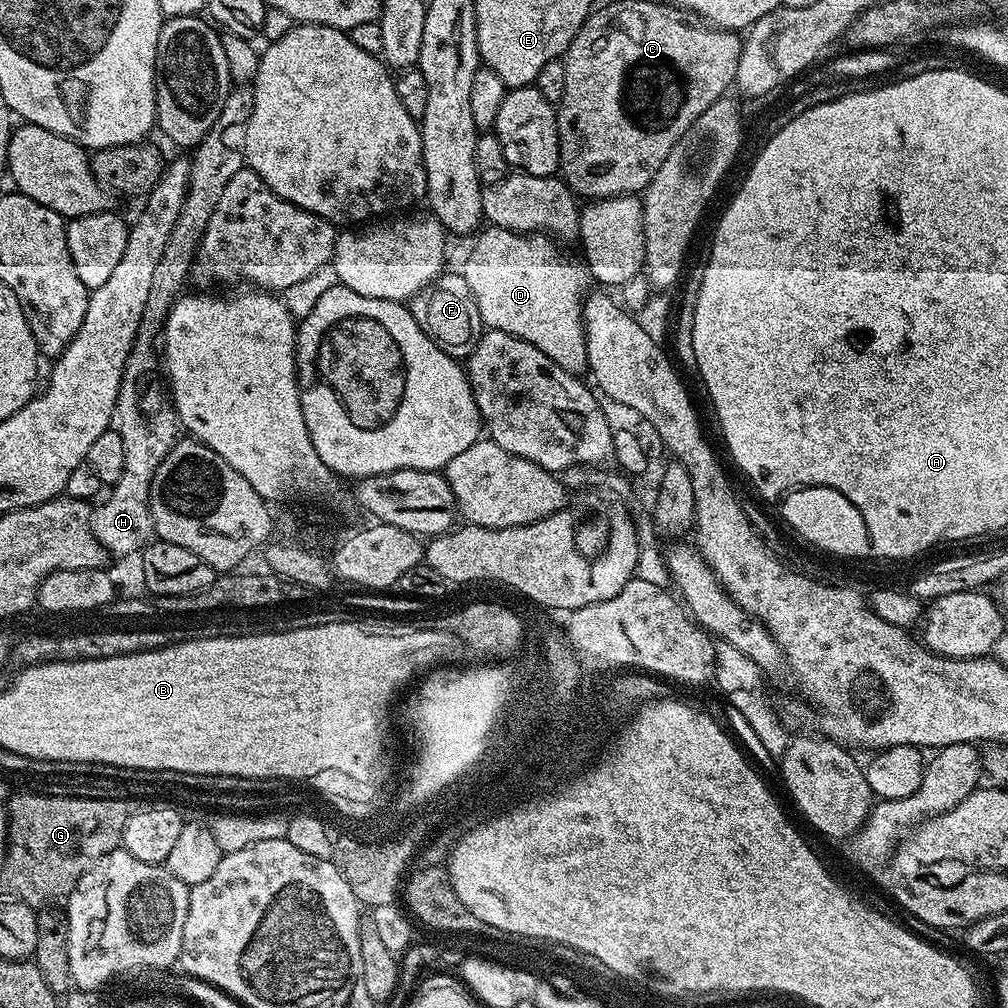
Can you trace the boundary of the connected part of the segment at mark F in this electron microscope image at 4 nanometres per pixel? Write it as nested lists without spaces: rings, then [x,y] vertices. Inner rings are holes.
[[[445,271],[434,283],[425,286],[418,295],[412,297],[410,311],[426,335],[435,340],[446,354],[461,362],[467,361],[468,355],[474,346],[478,346],[480,336],[486,330],[480,320],[474,294],[459,271]]]

